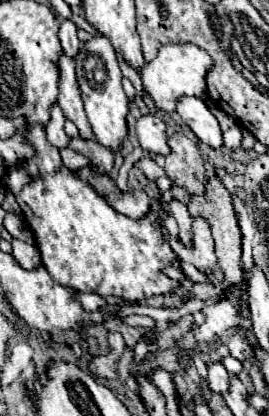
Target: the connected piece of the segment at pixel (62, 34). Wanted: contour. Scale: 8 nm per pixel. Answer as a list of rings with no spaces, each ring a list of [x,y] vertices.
[[[63,23],[61,29],[59,29],[59,39],[61,39],[63,53],[67,53],[67,57],[75,59],[77,53],[79,53],[79,45],[81,45],[81,41],[77,39],[75,23]]]

